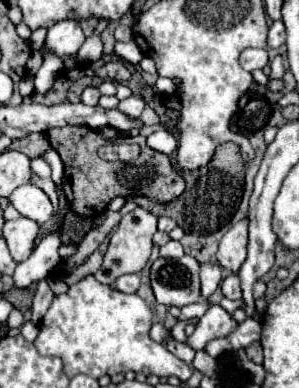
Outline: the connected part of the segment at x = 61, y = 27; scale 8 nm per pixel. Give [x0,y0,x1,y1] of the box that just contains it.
[45,20,85,58]

